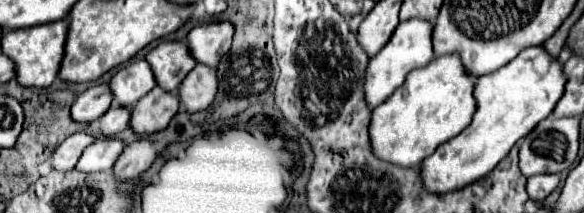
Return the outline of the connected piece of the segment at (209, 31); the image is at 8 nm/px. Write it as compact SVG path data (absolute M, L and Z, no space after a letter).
M208 22L190 30L186 42L196 62L218 66L220 58L230 50L234 26L230 22Z

